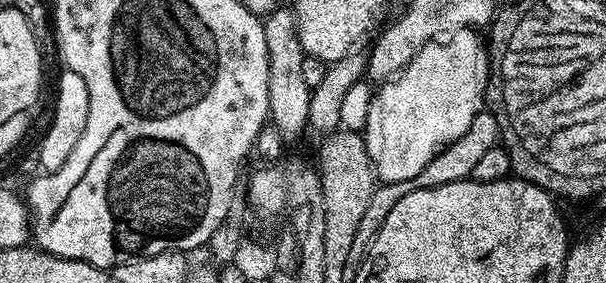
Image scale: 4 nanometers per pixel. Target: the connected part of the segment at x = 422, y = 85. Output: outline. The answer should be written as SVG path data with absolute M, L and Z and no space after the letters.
M461 28L459 30L451 31L451 33L449 33L447 37L445 37L443 40L433 40L433 41L428 42L425 46L422 47L422 49L418 51L418 53L416 53L414 57L412 57L412 62L410 64L406 64L403 70L401 70L400 73L395 75L395 77L393 77L391 80L385 81L383 85L381 85L384 87L382 87L380 91L377 89L375 93L373 93L372 99L370 100L370 108L366 112L366 124L364 125L362 133L364 135L364 143L366 144L366 152L368 153L368 155L370 156L370 160L372 161L372 168L373 170L375 170L377 179L379 179L381 183L408 182L411 180L411 178L412 178L412 181L419 179L420 173L422 172L422 168L426 168L426 164L430 164L430 160L434 160L435 158L437 158L437 156L440 153L442 153L443 150L445 150L446 147L448 147L449 144L451 144L454 140L458 140L458 136L462 136L462 132L466 132L466 128L470 128L470 124L472 123L473 120L476 119L476 115L481 113L481 111L485 109L484 93L486 93L488 90L488 50L489 50L489 47L486 45L486 42L485 42L486 47L484 47L483 40L480 39L479 36L476 34L479 34L479 33L477 33L475 29Z

